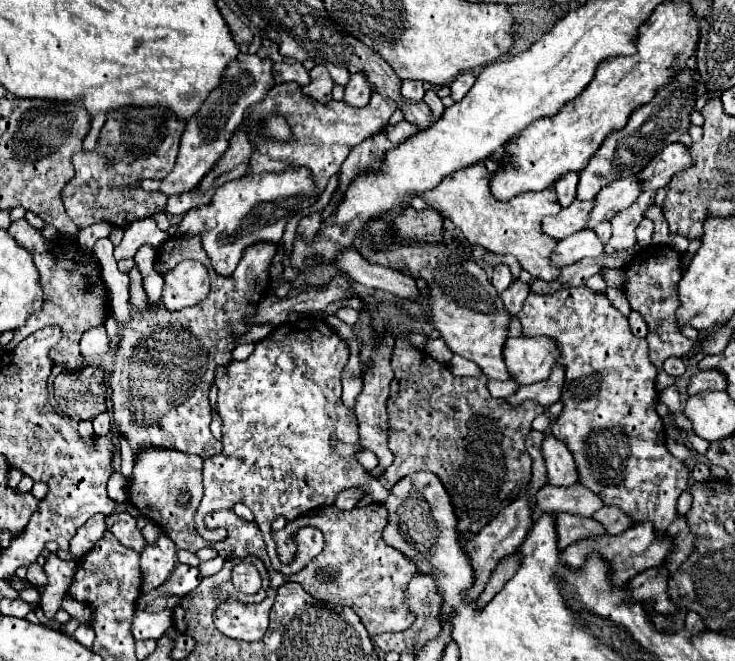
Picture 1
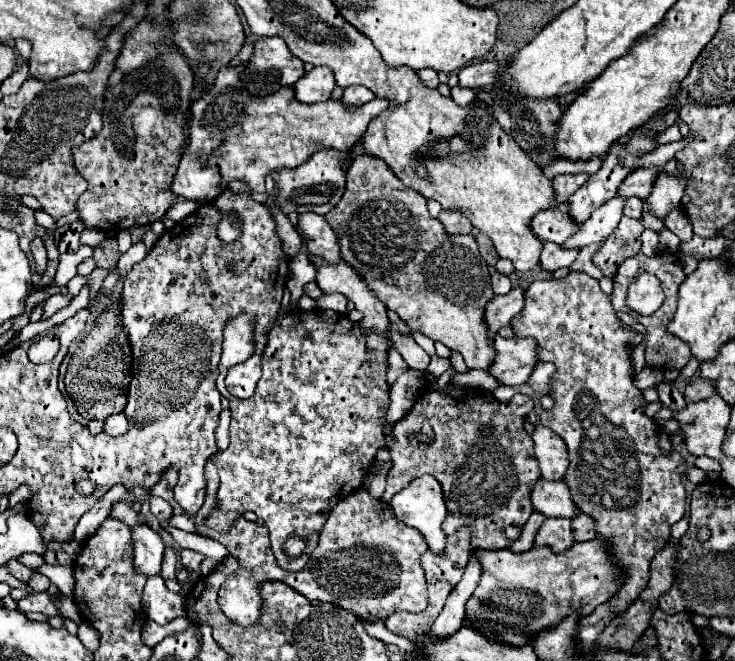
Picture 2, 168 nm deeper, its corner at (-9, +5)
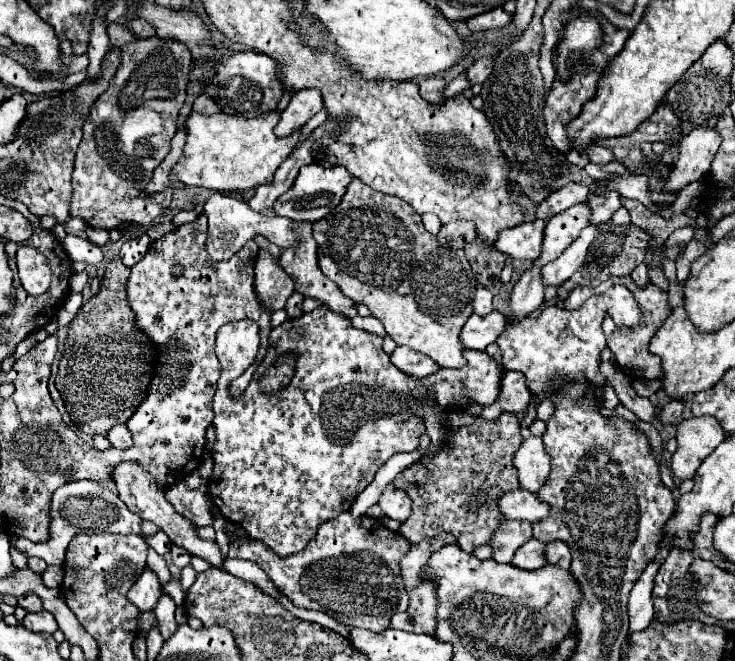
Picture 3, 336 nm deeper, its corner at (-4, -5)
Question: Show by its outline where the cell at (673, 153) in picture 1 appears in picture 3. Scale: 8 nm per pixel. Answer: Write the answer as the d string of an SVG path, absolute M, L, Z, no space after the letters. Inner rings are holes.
M605 190L605 194L601 194L601 196L589 194L587 206L589 206L589 210L591 210L589 224L599 226L599 224L605 224L605 222L611 220L613 212L615 212L617 208L621 208L621 202L619 202L619 194L617 194L617 192Z

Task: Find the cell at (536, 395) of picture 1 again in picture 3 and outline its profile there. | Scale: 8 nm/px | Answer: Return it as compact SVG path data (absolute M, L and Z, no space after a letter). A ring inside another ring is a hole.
M503 372L501 376L501 392L497 400L481 410L481 416L487 420L499 418L503 412L523 412L529 406L531 392L527 390L527 384L523 380L521 372Z

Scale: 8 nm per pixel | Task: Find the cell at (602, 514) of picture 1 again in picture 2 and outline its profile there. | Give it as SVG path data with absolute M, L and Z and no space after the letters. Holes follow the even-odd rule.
M580 514L572 520L574 524L574 538L576 542L586 542L586 540L594 540L598 536L598 530L596 530L596 522L594 518L590 518L588 514Z

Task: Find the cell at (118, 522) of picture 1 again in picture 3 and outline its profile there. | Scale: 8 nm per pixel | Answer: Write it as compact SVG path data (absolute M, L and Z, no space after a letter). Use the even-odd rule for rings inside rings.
M149 568L141 574L141 578L127 592L127 600L131 600L131 604L135 604L139 608L139 612L155 610L155 604L157 604L159 596L161 596L159 578Z

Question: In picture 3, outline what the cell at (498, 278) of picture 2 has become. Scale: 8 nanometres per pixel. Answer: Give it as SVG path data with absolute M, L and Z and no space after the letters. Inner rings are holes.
M479 286L477 292L475 292L475 300L473 300L473 312L479 314L479 316L487 316L493 310L491 298L493 298L493 294L487 288Z

